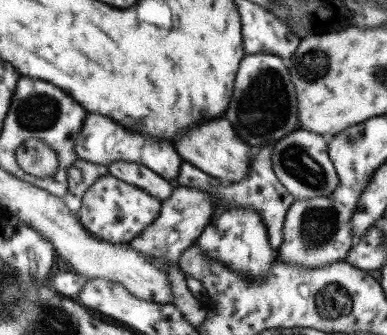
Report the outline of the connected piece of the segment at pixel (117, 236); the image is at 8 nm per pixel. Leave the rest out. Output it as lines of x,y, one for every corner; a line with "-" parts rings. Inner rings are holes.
108,173
88,188
76,215
80,223
96,238
111,244
128,244
158,217
160,207
161,201
156,196

